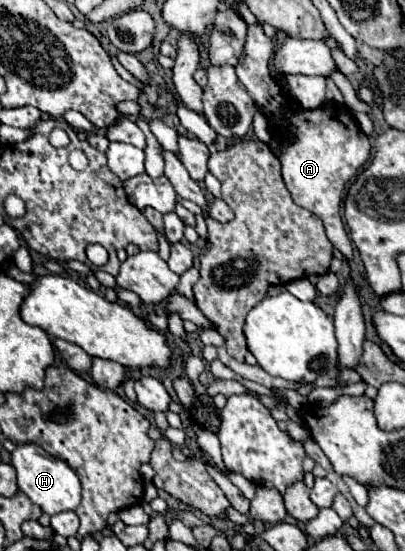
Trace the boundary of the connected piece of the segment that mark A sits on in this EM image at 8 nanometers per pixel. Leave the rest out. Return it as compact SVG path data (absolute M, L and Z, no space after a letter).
M251 24L247 32L245 58L235 66L241 84L247 88L257 110L269 120L273 128L273 138L281 142L281 148L275 150L275 156L281 162L281 176L293 198L293 202L309 212L317 214L327 230L329 240L345 254L353 258L351 240L341 222L341 194L345 182L351 180L357 170L369 160L371 142L361 132L351 110L345 104L325 104L315 110L305 110L293 102L291 94L271 76L269 60L275 54L277 44L263 32L261 24Z

